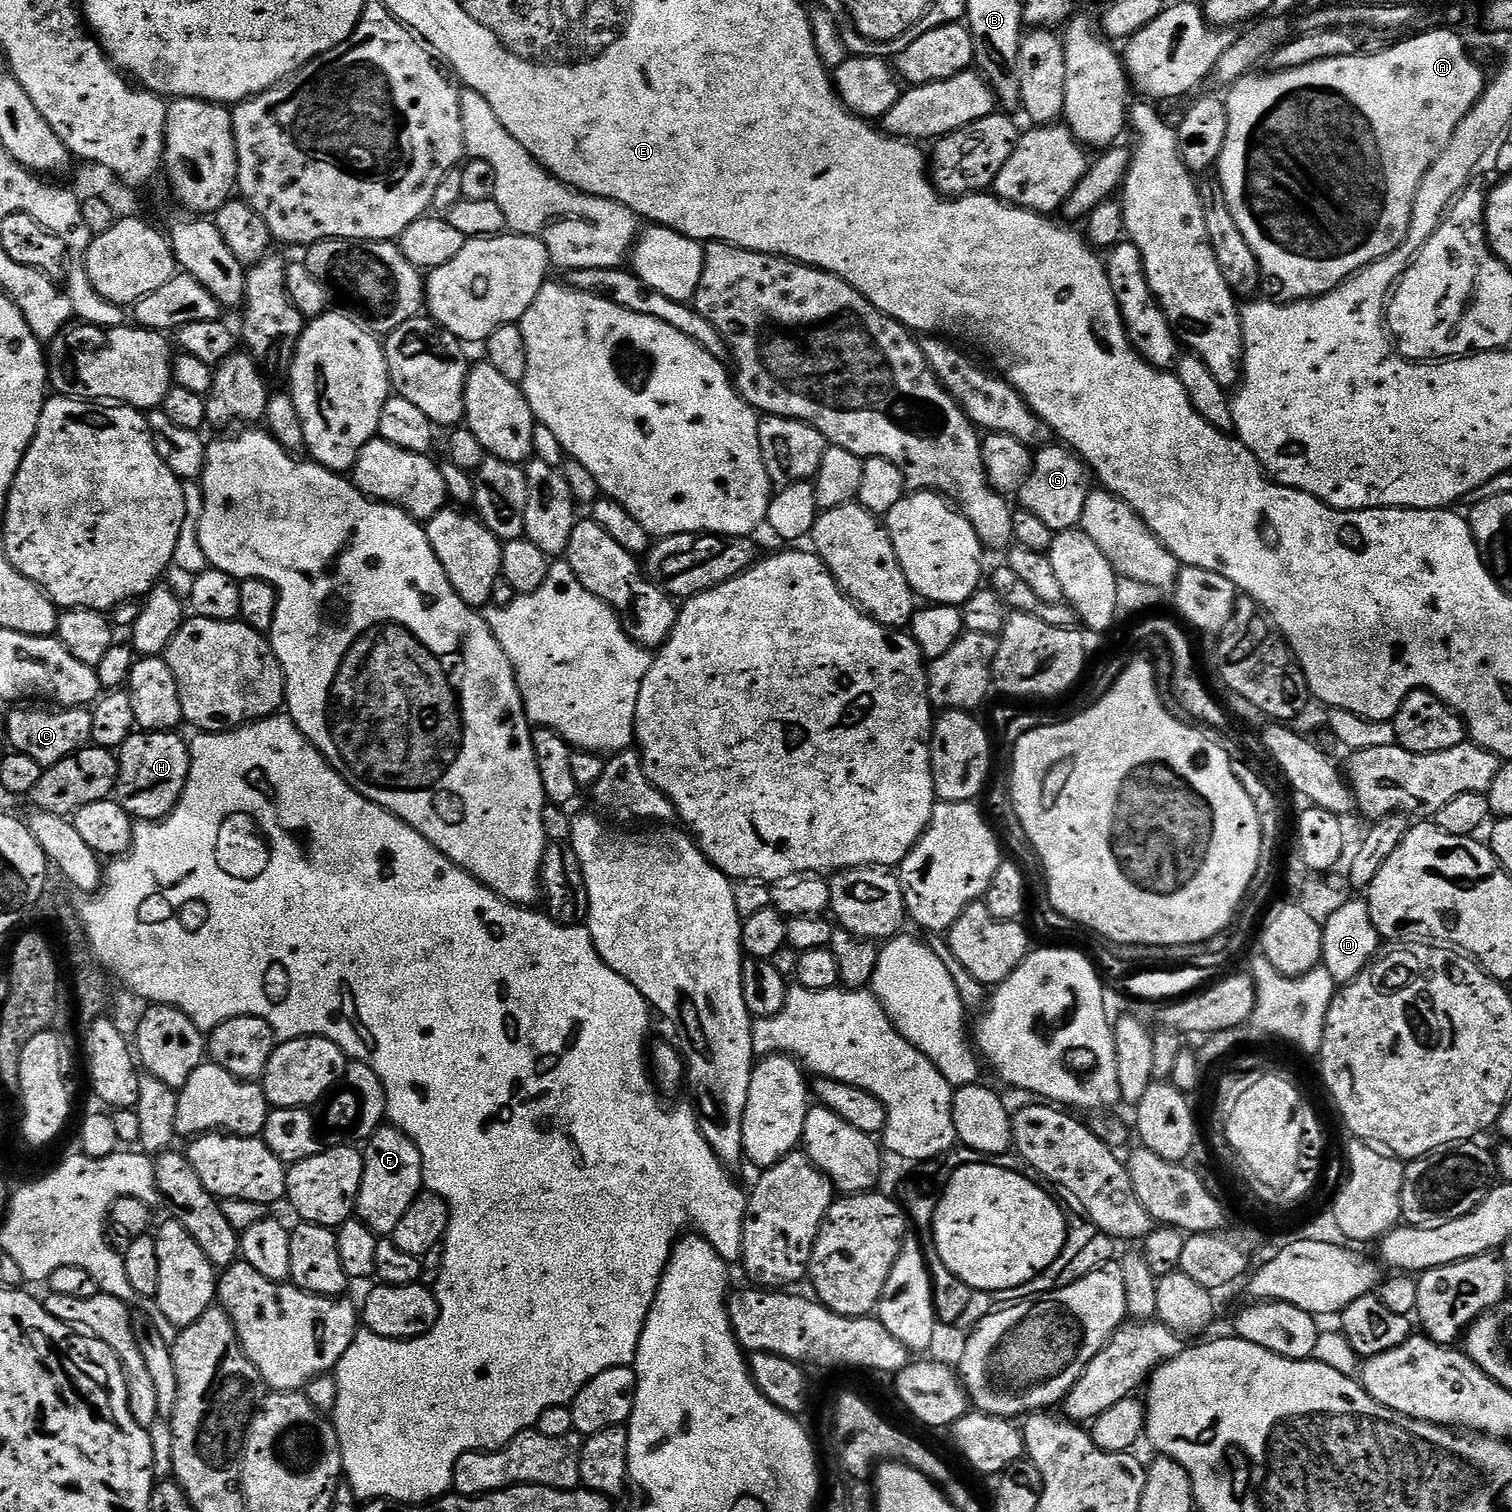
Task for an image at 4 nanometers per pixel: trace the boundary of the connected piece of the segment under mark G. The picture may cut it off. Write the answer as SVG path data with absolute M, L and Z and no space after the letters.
M1041 447L1035 453L1032 472L1020 488L1018 501L1020 500L1019 507L1023 511L1036 515L1041 522L1046 522L1046 526L1050 526L1052 532L1059 533L1075 529L1079 525L1090 491L1090 472L1083 459L1067 447L1048 447Z

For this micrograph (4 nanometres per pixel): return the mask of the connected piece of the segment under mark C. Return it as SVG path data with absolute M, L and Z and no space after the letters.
M20 706L17 712L12 712L8 716L8 740L12 743L10 746L12 752L21 752L22 754L26 754L26 758L34 758L34 762L38 762L40 767L43 769L49 768L50 766L54 766L58 762L62 762L62 758L66 758L67 756L72 756L75 752L79 752L81 748L85 747L91 741L92 738L92 714L88 708L61 708L57 707L56 712L47 712L47 707L44 706Z

